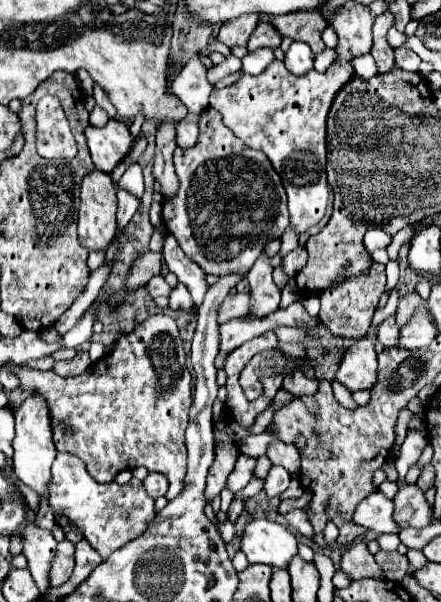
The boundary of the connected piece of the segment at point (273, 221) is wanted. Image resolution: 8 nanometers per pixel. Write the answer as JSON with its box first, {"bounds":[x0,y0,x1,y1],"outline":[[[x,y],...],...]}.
{"bounds":[162,108,290,276],"outline":[[[206,108],[200,112],[198,130],[200,130],[198,142],[192,148],[176,148],[174,152],[174,168],[180,186],[176,196],[164,200],[162,206],[164,228],[178,240],[184,254],[192,258],[206,274],[246,276],[248,270],[252,268],[252,262],[260,256],[260,250],[272,238],[282,236],[282,232],[290,224],[286,208],[286,192],[270,160],[262,152],[252,150],[244,142],[240,142],[240,138],[236,138],[232,130],[224,126],[222,116],[214,108]]]}

